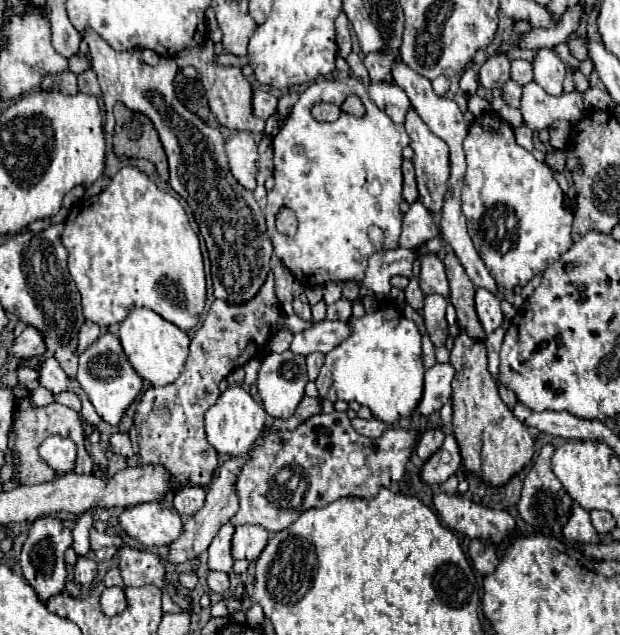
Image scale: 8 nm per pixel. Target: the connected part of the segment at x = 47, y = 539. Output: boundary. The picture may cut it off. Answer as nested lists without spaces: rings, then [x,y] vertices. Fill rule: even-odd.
[[[39,517],[31,523],[27,541],[23,543],[19,563],[21,563],[21,569],[23,569],[23,577],[35,589],[35,593],[39,595],[41,601],[47,601],[49,597],[53,597],[53,595],[57,595],[65,589],[67,571],[65,571],[63,551],[67,547],[71,547],[71,541],[73,541],[71,529],[67,529],[63,525],[63,521],[59,521],[57,517]]]

